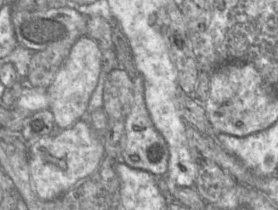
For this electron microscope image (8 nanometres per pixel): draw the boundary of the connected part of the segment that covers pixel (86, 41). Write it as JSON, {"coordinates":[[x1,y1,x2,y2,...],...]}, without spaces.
{"coordinates":[[89,36,80,37,72,45,68,57,46,90,49,102,48,109,54,115,55,124,62,130,85,118,89,101,97,86,102,69,101,58,102,53,99,44]]}

